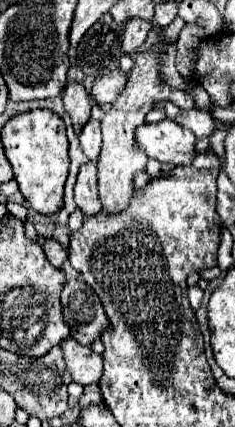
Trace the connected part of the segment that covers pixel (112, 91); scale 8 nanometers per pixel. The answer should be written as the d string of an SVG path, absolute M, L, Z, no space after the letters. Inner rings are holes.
M122 71L104 73L102 77L98 77L98 79L94 81L90 97L92 97L98 105L114 103L116 97L122 93L124 85L126 85L126 75L124 75Z

